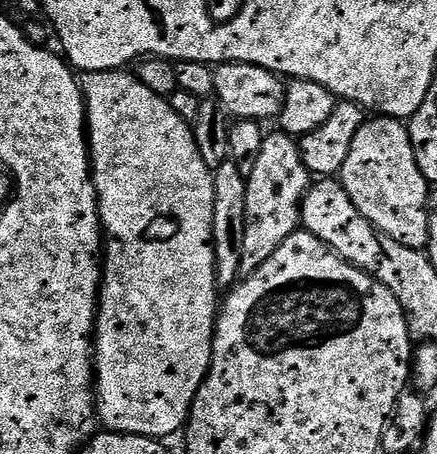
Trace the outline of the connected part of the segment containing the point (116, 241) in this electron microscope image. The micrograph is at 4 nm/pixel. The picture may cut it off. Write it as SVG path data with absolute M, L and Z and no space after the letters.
M127 70L118 71L90 71L83 76L82 90L84 102L86 104L86 126L88 128L88 149L92 156L92 180L96 186L96 200L100 202L100 225L102 235L106 242L102 247L102 278L100 281L100 302L96 313L96 329L94 332L94 390L96 392L96 414L99 422L104 423L109 432L122 435L147 435L149 437L165 437L172 435L176 430L183 428L188 421L188 414L192 408L194 397L198 389L204 383L204 378L208 375L208 366L212 363L212 340L216 334L216 317L218 314L218 299L216 303L216 291L218 292L218 276L216 274L216 254L214 253L214 243L212 242L212 222L214 221L214 181L212 180L213 168L202 157L202 153L196 144L196 136L190 123L178 115L171 107L169 100L163 95L154 93L135 74L127 75Z

